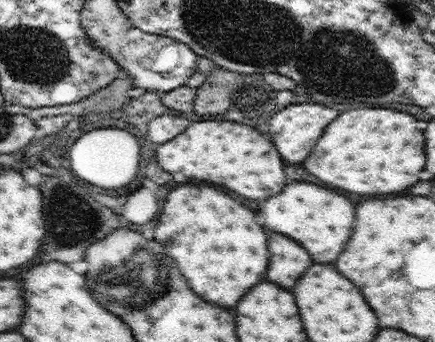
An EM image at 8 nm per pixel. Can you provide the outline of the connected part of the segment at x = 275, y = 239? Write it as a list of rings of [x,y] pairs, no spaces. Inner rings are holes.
[[[277,232],[269,234],[269,252],[271,258],[267,278],[283,288],[293,288],[297,280],[303,276],[303,272],[313,264],[305,248]]]

